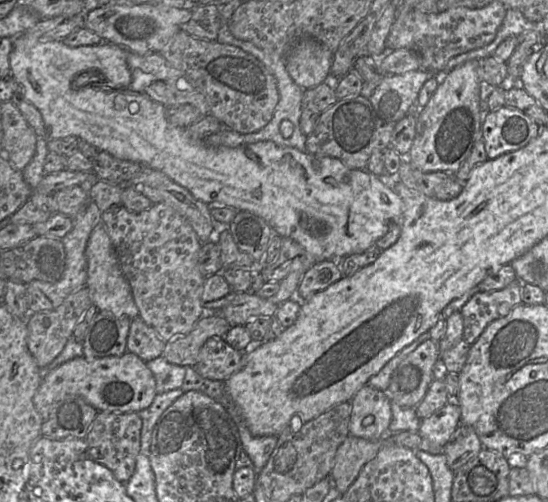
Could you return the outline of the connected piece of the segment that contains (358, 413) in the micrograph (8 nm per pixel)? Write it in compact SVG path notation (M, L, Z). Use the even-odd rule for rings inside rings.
M366 384L354 395L351 400L351 405L352 410L349 424L351 435L367 440L379 440L387 435L392 419L391 403L387 392L383 392ZM368 415L374 416L374 421L372 424L364 426L363 419Z

